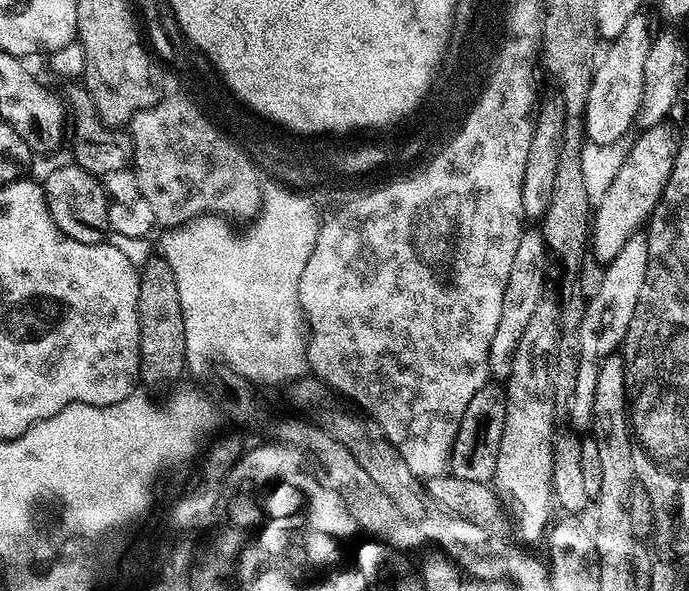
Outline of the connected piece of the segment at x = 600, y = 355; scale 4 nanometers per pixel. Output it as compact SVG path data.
M639 230L630 238L626 238L626 246L618 250L618 255L609 262L603 269L600 281L596 284L596 293L587 297L582 314L582 326L578 326L578 386L571 403L578 406L582 404L582 409L578 410L572 406L568 409L568 416L578 427L587 429L592 422L592 411L594 410L594 386L598 383L598 370L600 363L606 357L613 355L623 345L626 334L630 330L630 318L634 318L634 306L638 306L638 298L642 294L642 286L646 282L646 266L650 262L654 249L648 244L647 231Z

